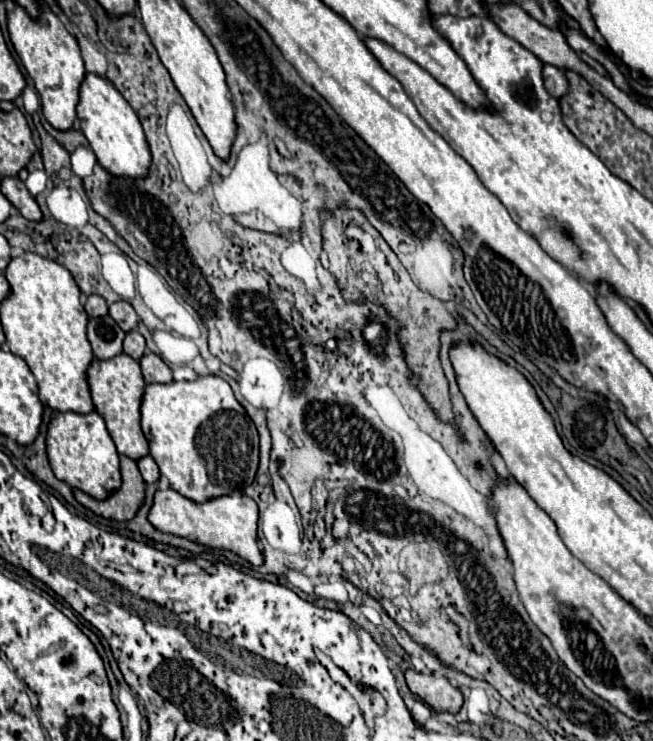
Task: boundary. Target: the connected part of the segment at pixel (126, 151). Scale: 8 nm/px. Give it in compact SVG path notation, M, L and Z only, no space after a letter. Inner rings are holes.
M86 74L80 84L80 100L76 106L76 114L80 120L80 130L88 138L90 148L94 150L98 162L112 174L120 176L146 176L150 166L150 150L140 126L138 116L124 100L124 96L116 90L116 86L102 76Z

